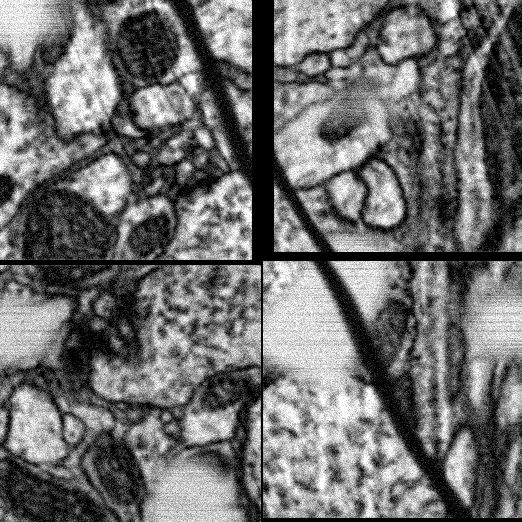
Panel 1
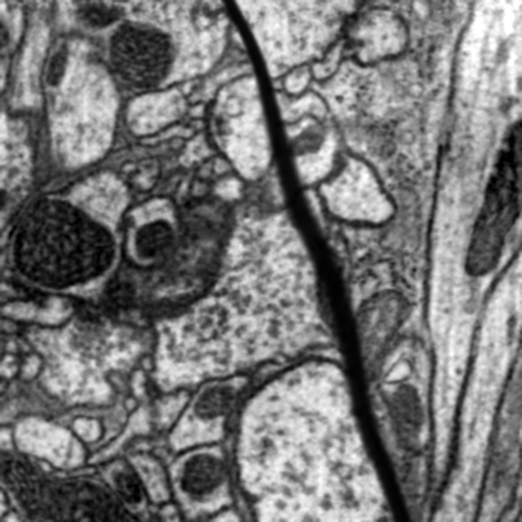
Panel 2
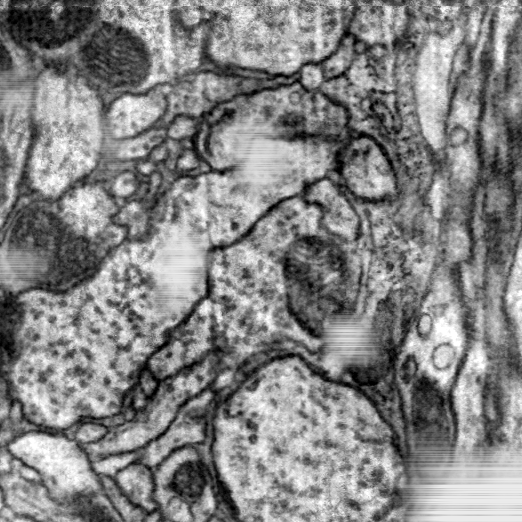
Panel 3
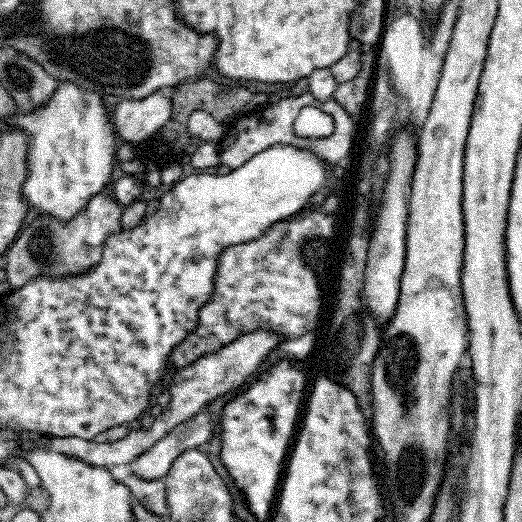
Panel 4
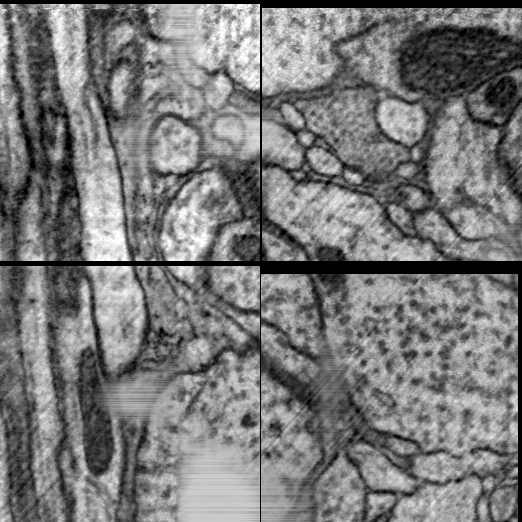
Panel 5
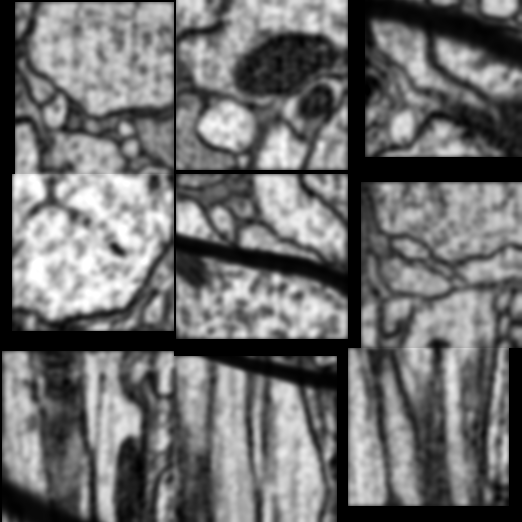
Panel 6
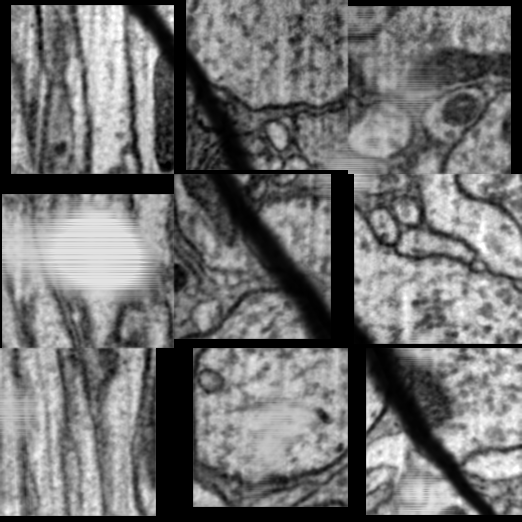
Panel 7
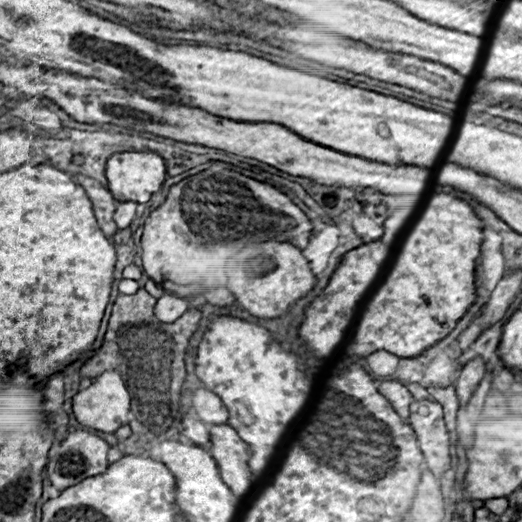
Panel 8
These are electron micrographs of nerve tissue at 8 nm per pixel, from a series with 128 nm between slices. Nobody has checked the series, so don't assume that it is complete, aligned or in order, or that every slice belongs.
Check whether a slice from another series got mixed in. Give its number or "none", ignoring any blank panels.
none

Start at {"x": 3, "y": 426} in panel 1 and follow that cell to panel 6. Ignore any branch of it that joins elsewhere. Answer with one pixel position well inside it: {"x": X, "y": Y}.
{"x": 521, "y": 308}

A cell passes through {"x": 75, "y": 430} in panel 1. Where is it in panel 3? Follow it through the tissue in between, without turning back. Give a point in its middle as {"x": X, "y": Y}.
{"x": 87, "y": 434}

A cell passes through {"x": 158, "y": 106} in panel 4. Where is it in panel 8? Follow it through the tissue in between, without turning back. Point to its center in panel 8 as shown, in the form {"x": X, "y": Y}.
{"x": 105, "y": 404}

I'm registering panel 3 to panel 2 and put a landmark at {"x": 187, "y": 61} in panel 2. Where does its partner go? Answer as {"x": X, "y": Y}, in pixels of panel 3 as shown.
{"x": 174, "y": 65}

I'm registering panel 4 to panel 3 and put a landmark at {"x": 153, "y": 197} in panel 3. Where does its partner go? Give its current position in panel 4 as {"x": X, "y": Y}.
{"x": 163, "y": 199}

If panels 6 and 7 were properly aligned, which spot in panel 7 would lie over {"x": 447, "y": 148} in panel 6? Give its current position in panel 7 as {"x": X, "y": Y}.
{"x": 261, "y": 330}

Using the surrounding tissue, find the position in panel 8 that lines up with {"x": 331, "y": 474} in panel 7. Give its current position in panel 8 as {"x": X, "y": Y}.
{"x": 485, "y": 320}

